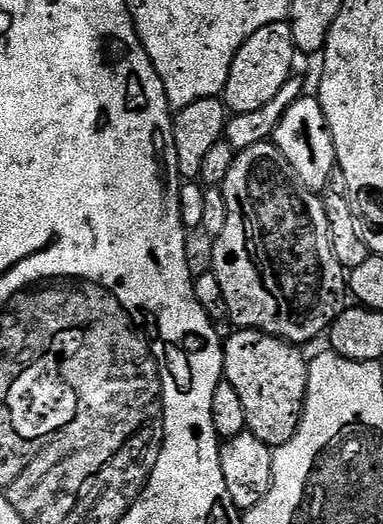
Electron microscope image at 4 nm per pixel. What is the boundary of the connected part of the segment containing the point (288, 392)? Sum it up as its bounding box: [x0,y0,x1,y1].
[222,330,308,450]

